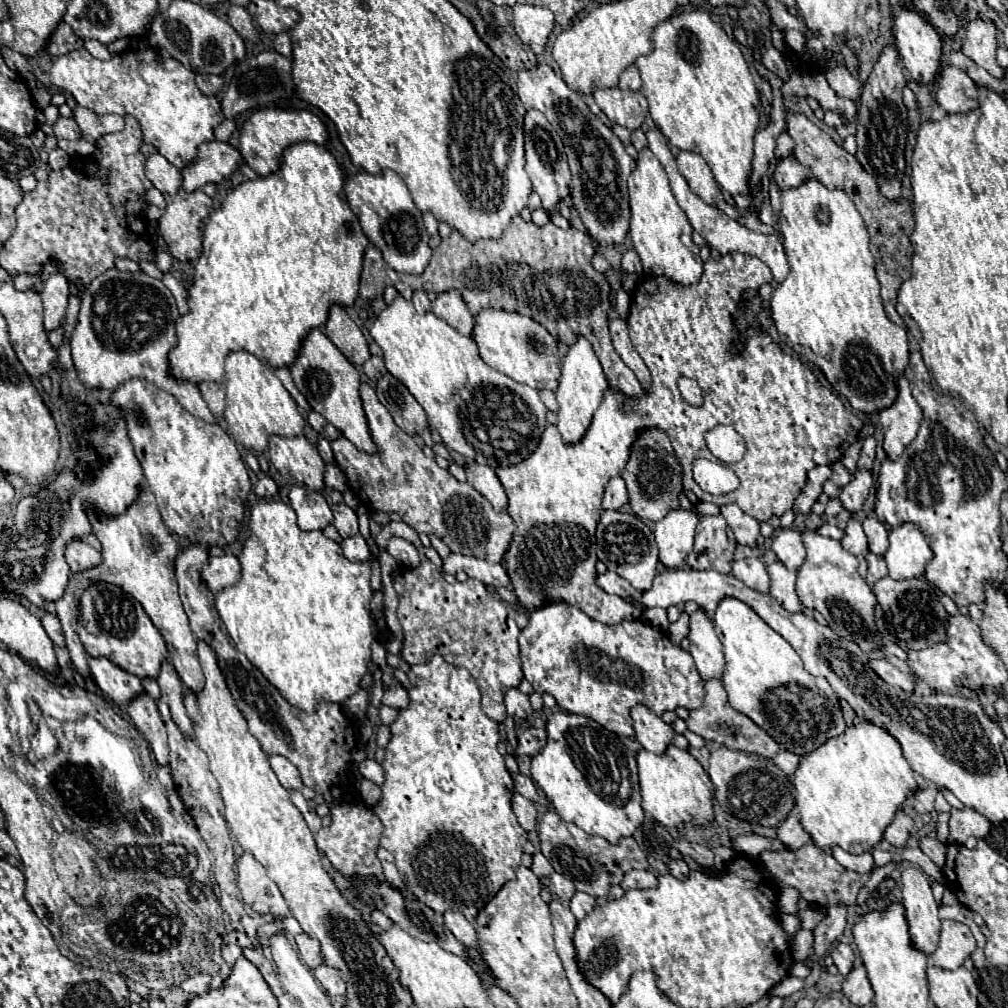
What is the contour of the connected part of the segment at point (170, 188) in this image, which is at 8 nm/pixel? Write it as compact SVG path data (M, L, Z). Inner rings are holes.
M160 153L148 155L148 159L146 159L146 177L162 193L174 195L182 187L182 173L180 173L180 169L174 167L172 163L168 163Z

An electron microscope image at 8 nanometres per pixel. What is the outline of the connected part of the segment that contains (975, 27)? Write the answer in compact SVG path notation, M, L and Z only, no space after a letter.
M984 19L972 21L968 25L968 31L966 31L966 37L964 37L962 53L966 57L970 57L976 65L984 67L992 77L1004 79L1006 71L996 61L996 49L998 49L998 43L996 43L994 23L984 21Z

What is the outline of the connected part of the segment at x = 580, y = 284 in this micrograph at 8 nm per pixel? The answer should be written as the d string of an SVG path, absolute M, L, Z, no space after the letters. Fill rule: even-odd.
M518 215L498 241L470 243L458 231L452 231L452 235L442 239L434 249L422 279L436 293L448 289L460 291L472 315L478 315L482 309L504 309L532 317L544 325L556 341L566 345L574 345L580 335L586 337L602 363L610 389L626 397L642 397L644 389L636 375L612 347L608 331L610 285L606 277L592 267L594 253L596 247L588 233L574 227L564 231L552 221L544 227L536 227L534 223L524 223Z

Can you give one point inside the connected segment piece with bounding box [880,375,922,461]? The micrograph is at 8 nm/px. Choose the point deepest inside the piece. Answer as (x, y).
(900, 422)

